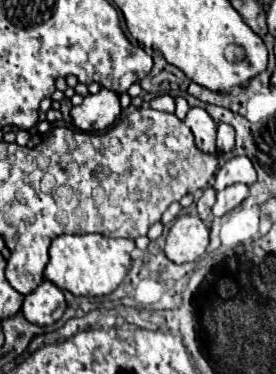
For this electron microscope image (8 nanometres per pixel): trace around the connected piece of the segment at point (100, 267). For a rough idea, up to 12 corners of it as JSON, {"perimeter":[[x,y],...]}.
{"perimeter":[[62,234],[44,278],[74,296],[104,296],[126,278],[134,242]]}

